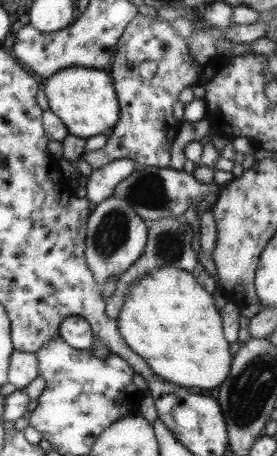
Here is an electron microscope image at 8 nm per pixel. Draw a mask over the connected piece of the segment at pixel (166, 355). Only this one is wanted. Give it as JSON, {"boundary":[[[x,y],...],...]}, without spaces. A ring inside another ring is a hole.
{"boundary":[[[163,266],[141,276],[134,288],[128,288],[117,322],[124,342],[131,346],[156,374],[168,382],[178,383],[183,387],[197,386],[210,390],[218,388],[229,377],[232,356],[222,334],[220,314],[214,308],[212,296],[196,282],[190,271],[175,266]]]}

